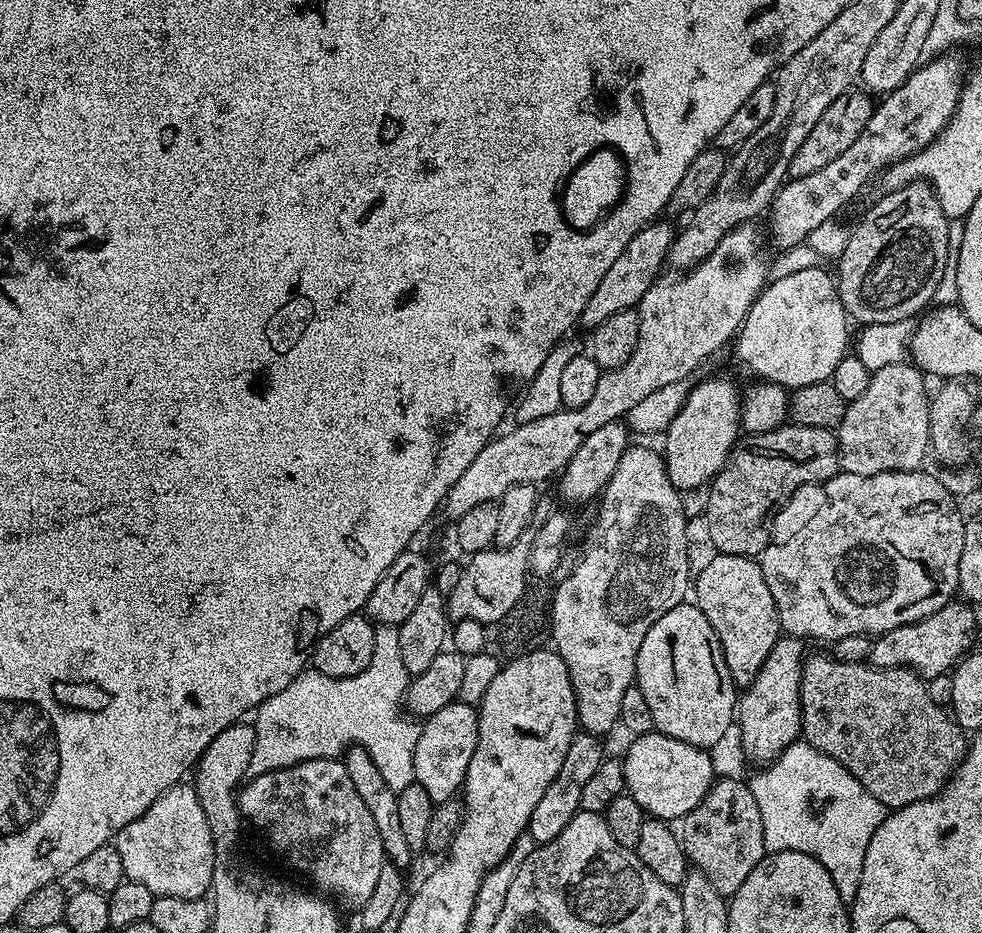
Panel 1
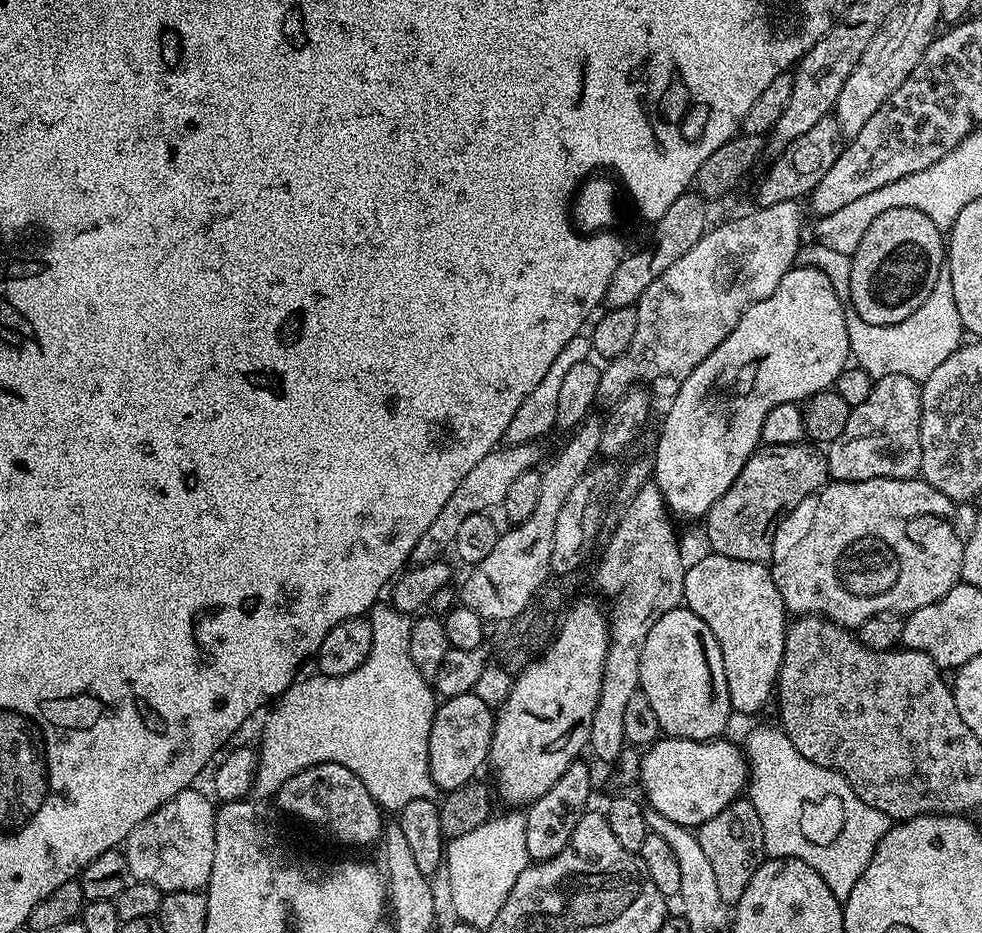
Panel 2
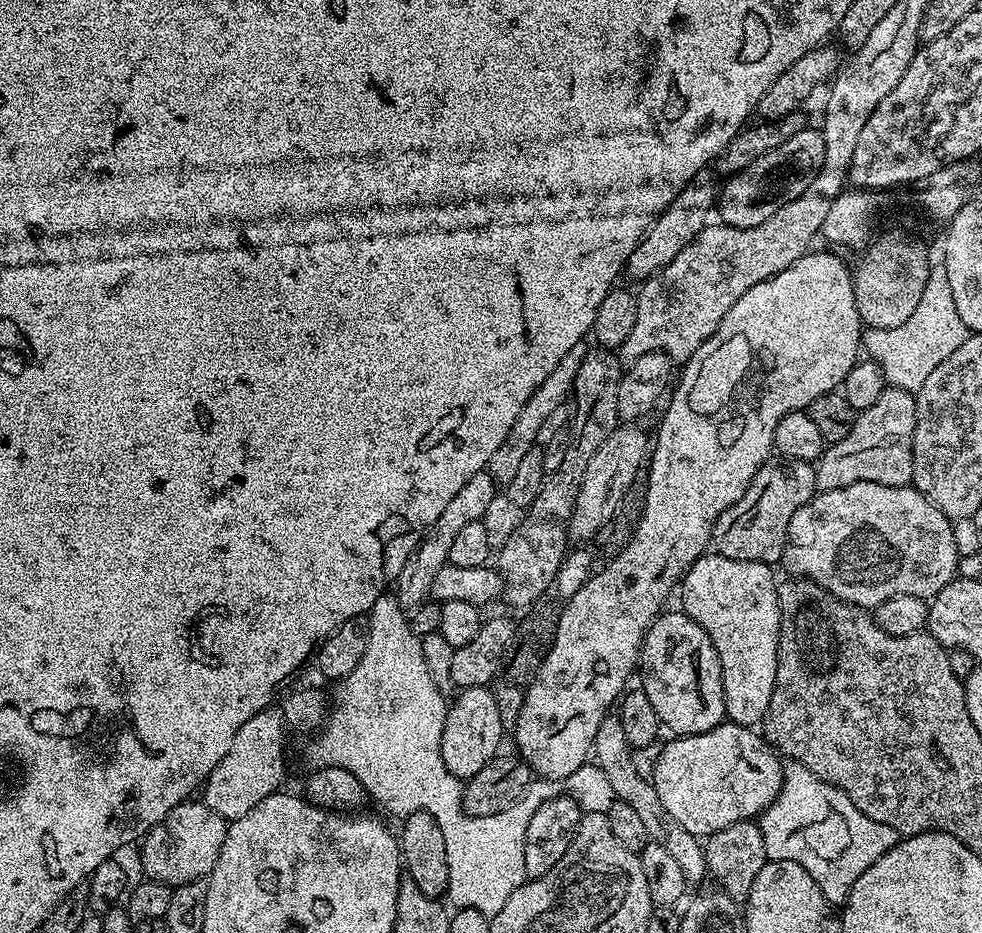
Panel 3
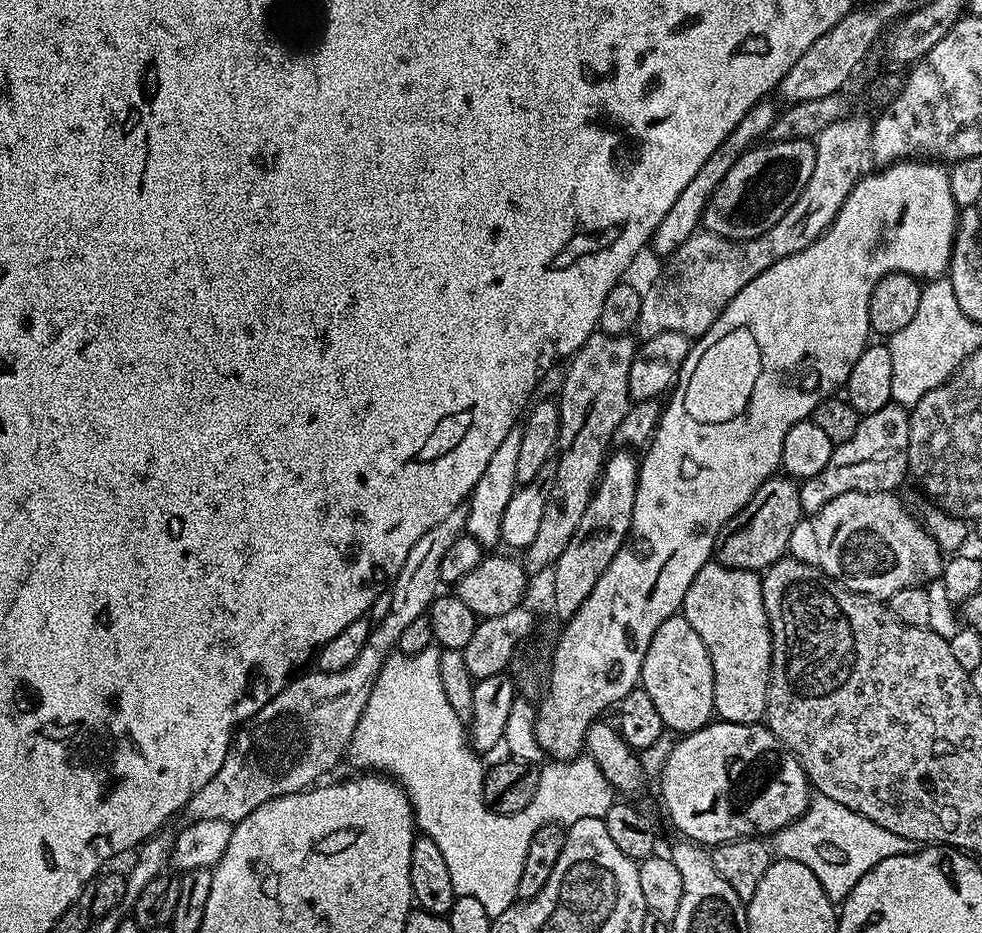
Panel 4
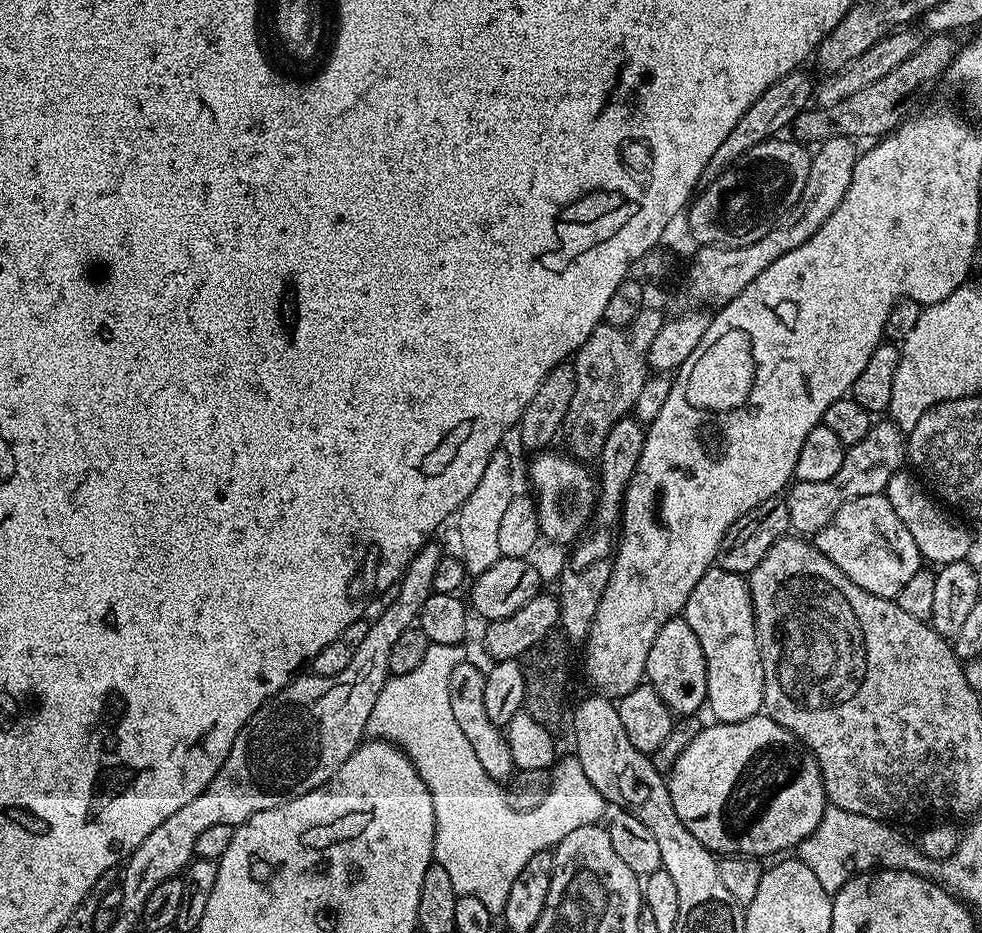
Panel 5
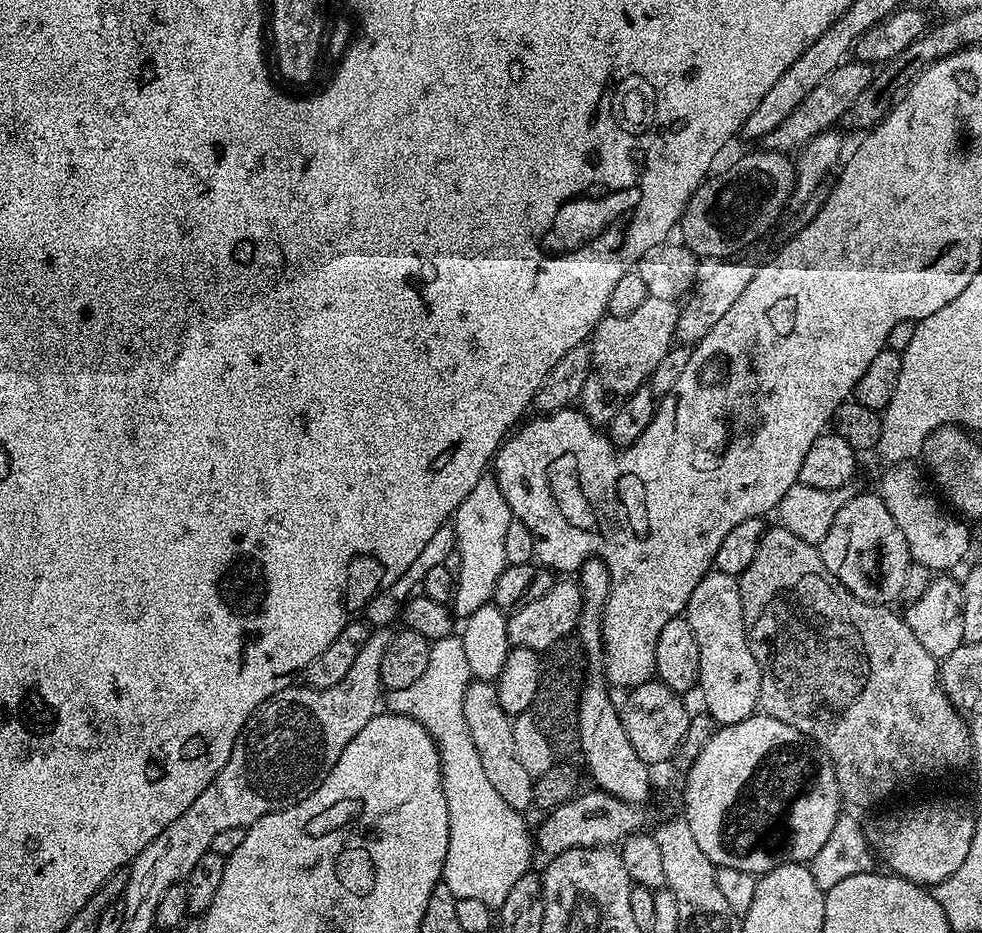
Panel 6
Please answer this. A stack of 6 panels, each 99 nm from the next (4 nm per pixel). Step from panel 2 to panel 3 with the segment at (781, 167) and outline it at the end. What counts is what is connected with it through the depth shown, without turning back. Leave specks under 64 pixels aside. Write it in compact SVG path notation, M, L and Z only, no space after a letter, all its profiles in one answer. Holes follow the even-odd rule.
M807 126L792 138L782 142L777 149L770 150L740 173L734 173L723 181L718 192L719 219L735 228L753 228L766 222L781 204L794 202L810 182L822 170L826 158L826 142L819 127Z

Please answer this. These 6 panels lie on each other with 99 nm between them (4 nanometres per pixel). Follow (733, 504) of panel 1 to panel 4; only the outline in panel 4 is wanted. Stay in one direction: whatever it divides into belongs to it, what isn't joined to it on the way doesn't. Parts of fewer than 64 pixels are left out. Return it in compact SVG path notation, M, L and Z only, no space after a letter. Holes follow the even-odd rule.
M784 474L771 476L762 482L762 486L758 486L754 498L750 498L750 502L746 502L746 506L742 506L742 510L738 510L726 526L722 526L716 539L715 563L751 572L769 568L774 562L785 559L790 534L794 534L794 526L801 519L797 481Z

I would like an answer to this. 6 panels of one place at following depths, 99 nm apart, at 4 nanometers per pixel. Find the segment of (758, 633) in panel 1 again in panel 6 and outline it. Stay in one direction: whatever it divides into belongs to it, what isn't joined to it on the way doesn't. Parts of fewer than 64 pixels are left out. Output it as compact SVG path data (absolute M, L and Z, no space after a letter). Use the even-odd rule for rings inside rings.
M710 570L694 586L686 609L686 618L694 638L698 638L700 683L698 693L704 699L703 711L717 725L737 724L757 711L760 703L760 667L750 650L742 618L742 594L737 577Z

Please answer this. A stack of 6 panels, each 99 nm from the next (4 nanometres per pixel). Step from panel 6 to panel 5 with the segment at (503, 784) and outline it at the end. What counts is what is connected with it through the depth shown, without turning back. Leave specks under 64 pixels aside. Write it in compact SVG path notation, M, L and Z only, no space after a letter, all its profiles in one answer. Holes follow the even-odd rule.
M453 663L452 672L448 676L448 689L450 690L450 707L454 713L454 719L462 734L466 734L474 754L478 757L478 763L490 778L497 782L511 781L517 771L514 759L511 757L510 746L502 731L501 725L495 724L486 714L486 672L476 664Z

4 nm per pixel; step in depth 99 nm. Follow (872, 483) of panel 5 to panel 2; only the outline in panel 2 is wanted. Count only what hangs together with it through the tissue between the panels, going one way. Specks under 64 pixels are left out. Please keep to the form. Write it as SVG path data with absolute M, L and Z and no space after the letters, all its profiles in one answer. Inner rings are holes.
M886 374L873 383L870 394L862 406L852 409L850 418L846 418L846 427L834 442L827 445L828 474L833 481L869 480L870 478L894 478L910 480L919 473L922 462L922 442L920 441L920 423L922 422L921 381L906 374Z

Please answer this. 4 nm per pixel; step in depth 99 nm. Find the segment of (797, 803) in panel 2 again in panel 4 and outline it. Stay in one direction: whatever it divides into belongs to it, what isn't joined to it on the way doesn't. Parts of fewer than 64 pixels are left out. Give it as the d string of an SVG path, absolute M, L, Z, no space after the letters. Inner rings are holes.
M819 794L809 799L808 809L798 819L774 833L770 844L779 859L802 862L802 866L812 871L814 878L822 882L826 898L833 902L844 901L858 878L874 870L882 858L894 858L914 848L913 841L902 838L902 834L893 834L878 826L878 822L870 822L870 818L842 806L842 802Z

